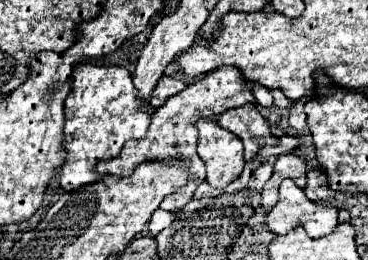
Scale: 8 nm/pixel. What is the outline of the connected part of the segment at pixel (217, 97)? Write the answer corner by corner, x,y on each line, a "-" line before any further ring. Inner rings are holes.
235,66
217,68
217,70
201,76
197,82
185,86
185,90
181,90
179,94
169,98
163,106
159,106
153,112
151,126
149,126
145,138
143,140
129,140
129,142
125,142
121,154
117,158
107,160
107,162
99,162
97,170
101,174
127,176
141,162
147,162
147,160
171,162
171,160
179,158
179,160
183,160
187,164
189,178
203,182
205,180
205,164
197,156
195,122
199,118
203,118
203,116
217,114
219,110
227,110
227,108
235,108
235,106
243,106
243,104
253,104
253,102
255,102
255,96
251,92
251,84
243,78
243,74

